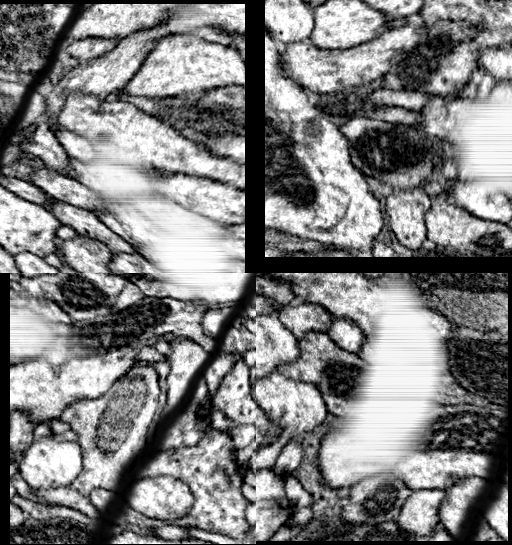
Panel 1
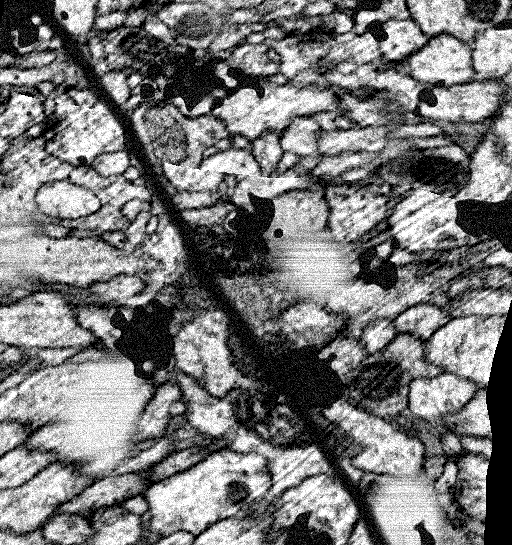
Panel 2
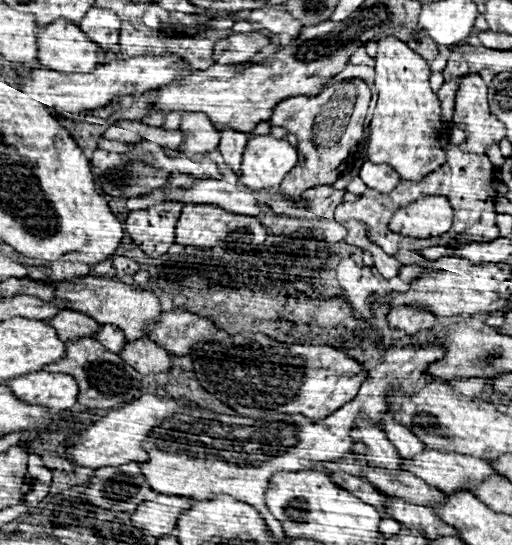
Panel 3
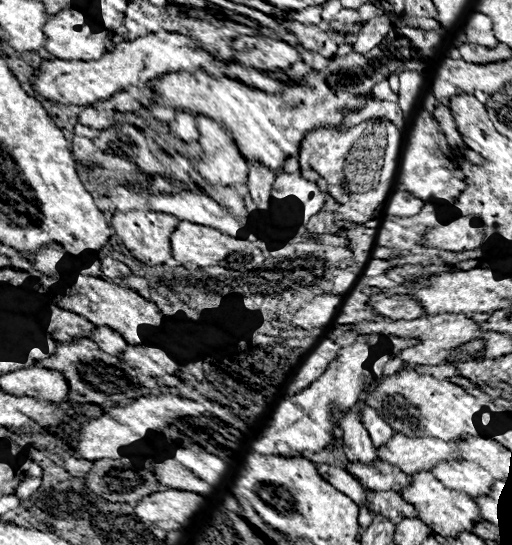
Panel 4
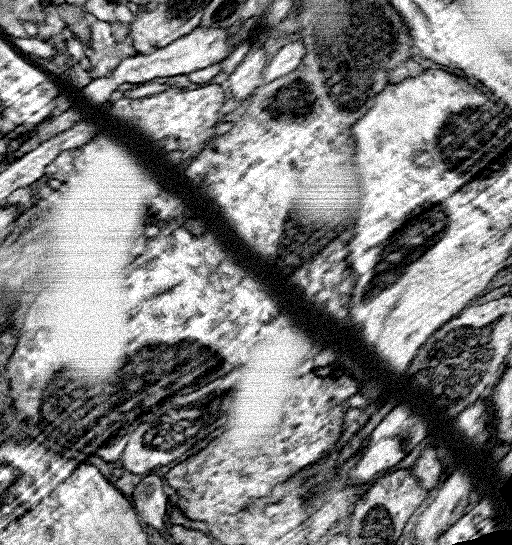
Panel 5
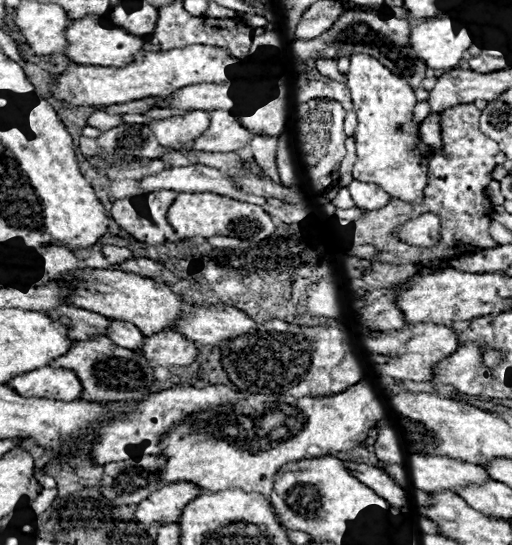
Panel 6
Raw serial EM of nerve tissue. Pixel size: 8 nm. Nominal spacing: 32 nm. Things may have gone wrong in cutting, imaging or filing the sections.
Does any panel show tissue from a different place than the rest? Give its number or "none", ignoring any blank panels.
5

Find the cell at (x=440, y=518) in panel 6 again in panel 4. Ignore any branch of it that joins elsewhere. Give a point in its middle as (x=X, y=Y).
(x=448, y=513)

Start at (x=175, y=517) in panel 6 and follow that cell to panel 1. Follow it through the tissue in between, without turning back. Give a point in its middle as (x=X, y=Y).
(x=418, y=515)

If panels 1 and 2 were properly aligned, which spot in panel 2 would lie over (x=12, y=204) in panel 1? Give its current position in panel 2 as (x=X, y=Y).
(x=199, y=478)

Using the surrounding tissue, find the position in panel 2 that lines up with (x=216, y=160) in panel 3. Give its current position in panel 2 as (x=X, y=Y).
(x=285, y=165)

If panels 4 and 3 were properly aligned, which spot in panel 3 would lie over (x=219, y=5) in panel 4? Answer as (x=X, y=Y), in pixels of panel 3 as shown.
(x=203, y=15)

